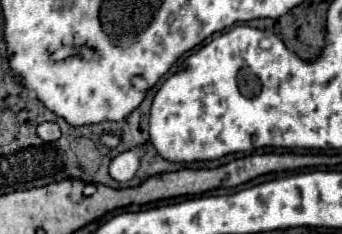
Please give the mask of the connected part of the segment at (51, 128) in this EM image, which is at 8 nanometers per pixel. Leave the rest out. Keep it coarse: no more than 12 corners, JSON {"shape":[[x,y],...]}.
{"shape":[[42,123],[38,135],[44,141],[60,137],[58,123]]}

